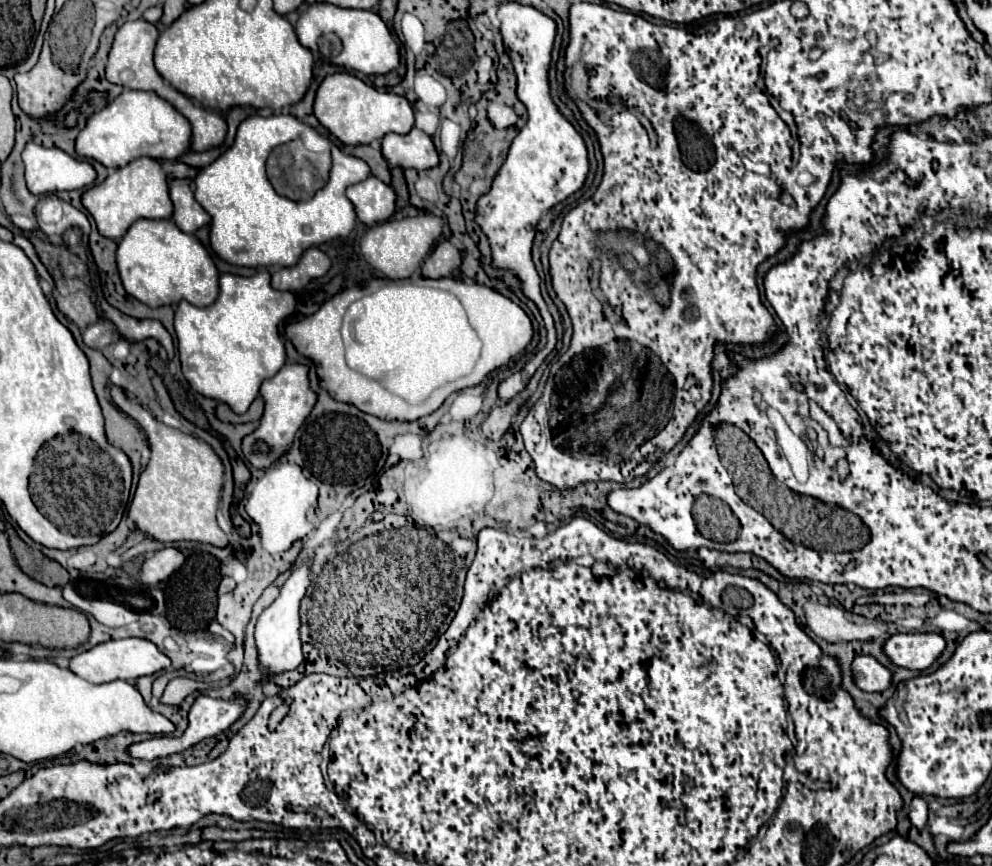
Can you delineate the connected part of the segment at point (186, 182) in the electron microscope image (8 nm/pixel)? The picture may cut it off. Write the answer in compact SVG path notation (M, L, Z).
M168 179L170 183L170 199L174 203L174 223L186 231L194 233L196 229L210 223L210 215L204 211L204 207L196 201L192 193L192 181L190 179Z

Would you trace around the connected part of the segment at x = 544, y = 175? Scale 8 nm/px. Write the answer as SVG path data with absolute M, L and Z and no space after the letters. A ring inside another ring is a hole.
M516 1L500 3L498 5L498 19L502 21L500 33L504 37L506 51L512 59L512 65L516 69L518 77L518 99L528 109L528 121L520 129L520 133L514 137L508 157L504 165L498 169L492 189L478 199L476 205L476 223L486 233L490 247L492 247L492 263L498 269L508 269L514 277L518 277L522 293L536 303L540 309L540 315L546 323L547 343L538 351L522 371L512 373L498 385L498 395L502 401L512 399L516 393L520 393L536 369L541 366L545 358L552 352L557 343L555 323L542 295L540 295L540 277L536 273L536 267L532 263L532 241L534 231L540 215L548 211L550 207L558 205L560 201L568 199L572 193L576 193L590 171L588 161L588 149L578 133L578 129L558 111L556 103L550 95L548 85L548 69L550 69L550 55L554 47L556 37L556 23L548 15L540 13L534 7L520 5Z

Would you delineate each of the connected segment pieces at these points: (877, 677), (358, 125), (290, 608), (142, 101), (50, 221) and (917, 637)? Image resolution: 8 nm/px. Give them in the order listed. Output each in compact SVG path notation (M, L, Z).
M870 655L856 657L852 663L854 681L862 691L886 691L892 685L894 673Z
M334 73L324 77L316 91L314 115L342 145L368 145L388 133L406 135L414 127L414 111L406 97L380 93L350 73Z
M304 563L296 569L292 569L290 577L286 579L284 587L280 589L278 599L262 611L256 623L256 647L260 655L260 665L266 673L284 673L290 669L296 669L304 657L302 657L302 641L300 641L300 601L310 589L312 579L312 565Z
M124 89L112 103L88 117L86 127L76 139L76 151L86 159L100 161L108 169L118 169L138 157L152 157L158 161L178 159L190 149L190 143L190 121L176 111L174 105L158 97L154 91Z
M47 194L40 198L34 209L40 229L47 237L64 233L68 227L78 227L84 233L90 229L88 219L82 211L70 207L56 194Z
M898 633L884 645L884 653L894 665L926 671L946 649L946 639L940 633Z

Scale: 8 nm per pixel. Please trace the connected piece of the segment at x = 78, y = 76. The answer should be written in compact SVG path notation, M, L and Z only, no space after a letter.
M46 33L44 38L38 63L28 73L14 75L14 81L18 85L18 103L20 103L22 111L32 115L32 117L44 117L44 115L58 111L62 107L62 103L66 101L66 97L72 93L72 89L84 79L84 73L89 69L88 61L84 59L81 60L76 71L66 71L62 68L62 65L56 65L52 60L52 51L50 51L48 44L49 34Z

